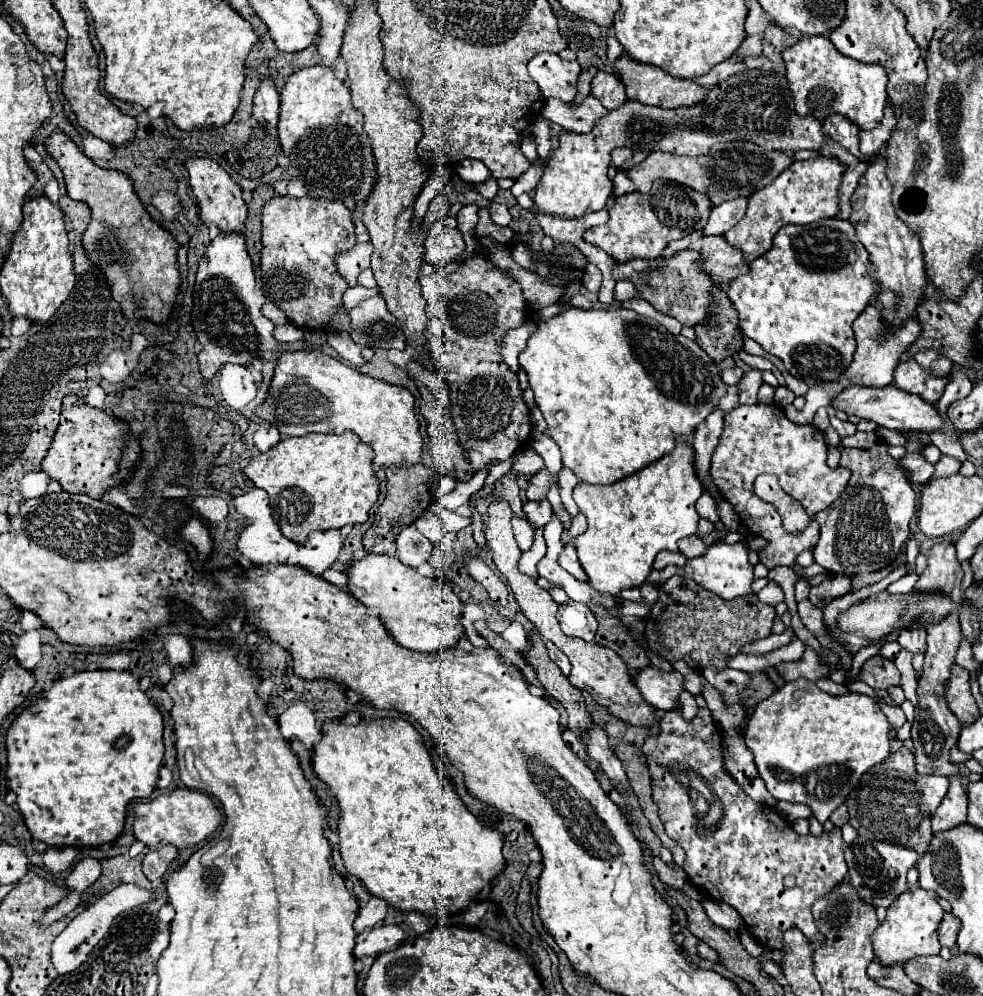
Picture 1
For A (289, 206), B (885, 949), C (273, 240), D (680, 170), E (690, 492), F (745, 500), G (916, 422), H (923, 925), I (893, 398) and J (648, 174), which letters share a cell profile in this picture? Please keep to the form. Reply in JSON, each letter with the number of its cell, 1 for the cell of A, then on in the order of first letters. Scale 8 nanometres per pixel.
{"A":1,"B":2,"C":1,"D":3,"E":4,"F":5,"G":6,"H":2,"I":6,"J":3}

